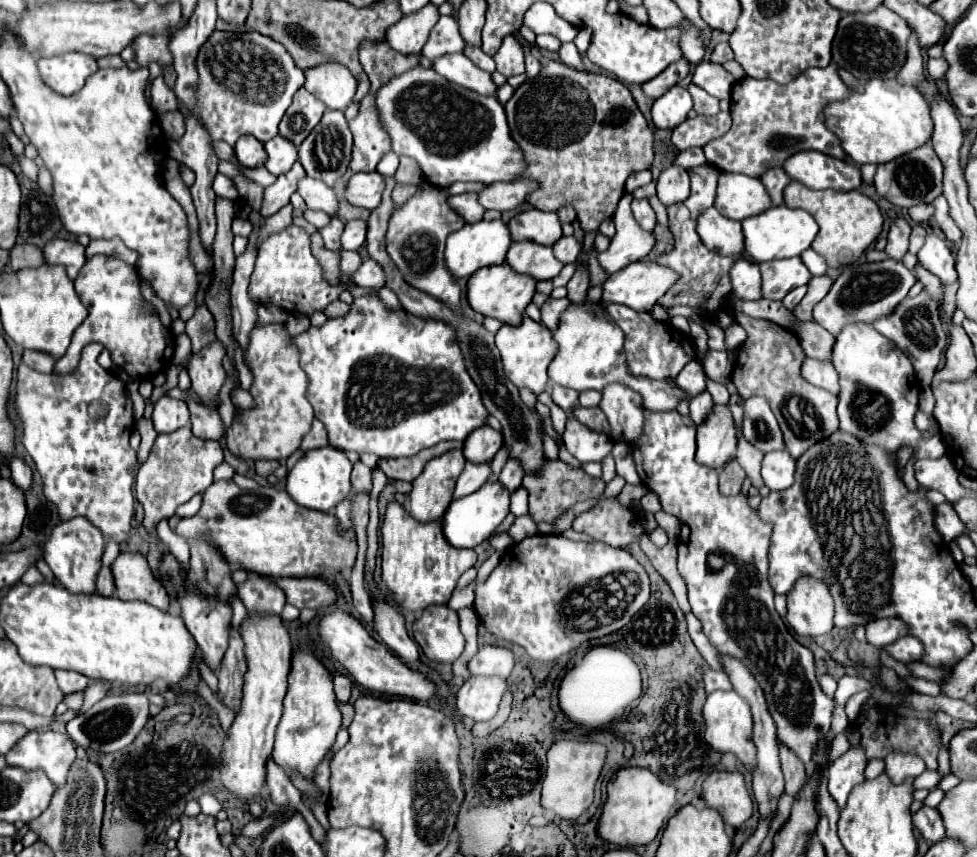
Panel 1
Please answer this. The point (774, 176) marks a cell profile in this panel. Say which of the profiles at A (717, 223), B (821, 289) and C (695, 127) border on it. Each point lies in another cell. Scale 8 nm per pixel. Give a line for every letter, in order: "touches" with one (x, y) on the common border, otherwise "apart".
A: apart
B: apart
C: apart

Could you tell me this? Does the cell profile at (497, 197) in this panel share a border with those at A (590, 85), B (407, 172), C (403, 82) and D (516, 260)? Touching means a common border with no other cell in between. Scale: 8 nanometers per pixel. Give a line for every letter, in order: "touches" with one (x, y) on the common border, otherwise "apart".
A: touches (536, 188)
B: apart
C: touches (504, 181)
D: apart

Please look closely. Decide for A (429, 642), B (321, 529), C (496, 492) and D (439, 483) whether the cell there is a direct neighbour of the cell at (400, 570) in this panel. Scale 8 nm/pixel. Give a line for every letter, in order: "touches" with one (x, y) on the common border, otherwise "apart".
A: touches (430, 606)
B: apart
C: touches (450, 542)
D: touches (419, 519)

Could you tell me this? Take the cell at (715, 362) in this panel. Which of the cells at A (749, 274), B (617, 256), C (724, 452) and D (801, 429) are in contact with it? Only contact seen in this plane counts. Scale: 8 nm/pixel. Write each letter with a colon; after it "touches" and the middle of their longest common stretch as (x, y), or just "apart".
A: apart
B: apart
C: apart
D: touches (731, 371)

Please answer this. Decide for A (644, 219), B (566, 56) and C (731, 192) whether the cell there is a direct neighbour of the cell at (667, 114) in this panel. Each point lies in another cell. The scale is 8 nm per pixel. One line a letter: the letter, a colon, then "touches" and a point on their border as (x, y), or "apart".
A: apart
B: apart
C: apart

